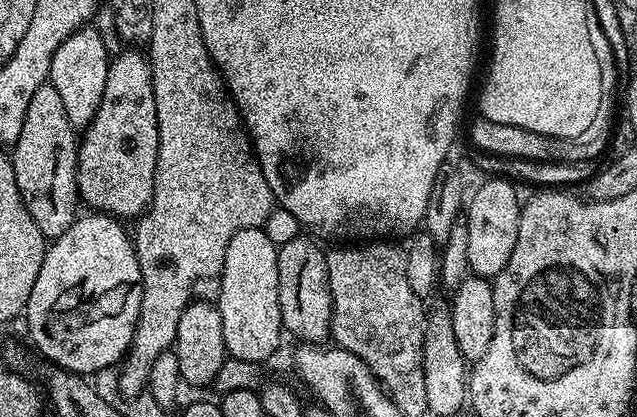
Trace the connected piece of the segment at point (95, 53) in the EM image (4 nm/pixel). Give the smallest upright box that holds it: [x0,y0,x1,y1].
[48,25,111,128]

